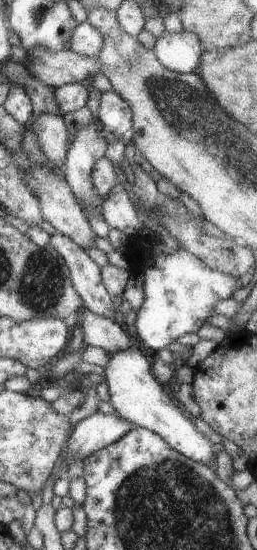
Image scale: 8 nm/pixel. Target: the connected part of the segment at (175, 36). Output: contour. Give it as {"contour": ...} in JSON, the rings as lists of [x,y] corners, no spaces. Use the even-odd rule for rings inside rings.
{"contour":[[[165,30],[156,40],[153,50],[164,67],[194,74],[198,72],[200,55],[204,52],[198,36],[186,30],[177,33]]]}

